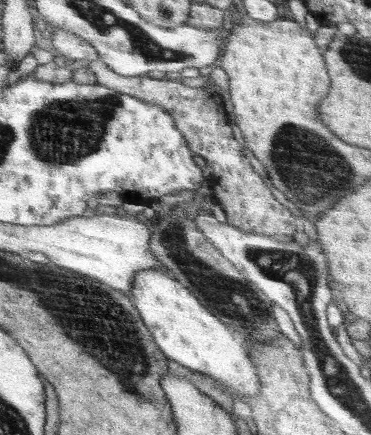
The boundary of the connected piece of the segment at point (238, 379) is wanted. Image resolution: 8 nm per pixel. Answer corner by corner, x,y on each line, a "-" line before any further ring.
156,269
140,271
132,292
145,323
156,336
158,344
162,344
162,350
172,360
219,380
218,383
225,386
224,389
227,389
228,395
234,400
258,396
261,382
246,346
236,338
233,330
174,274

